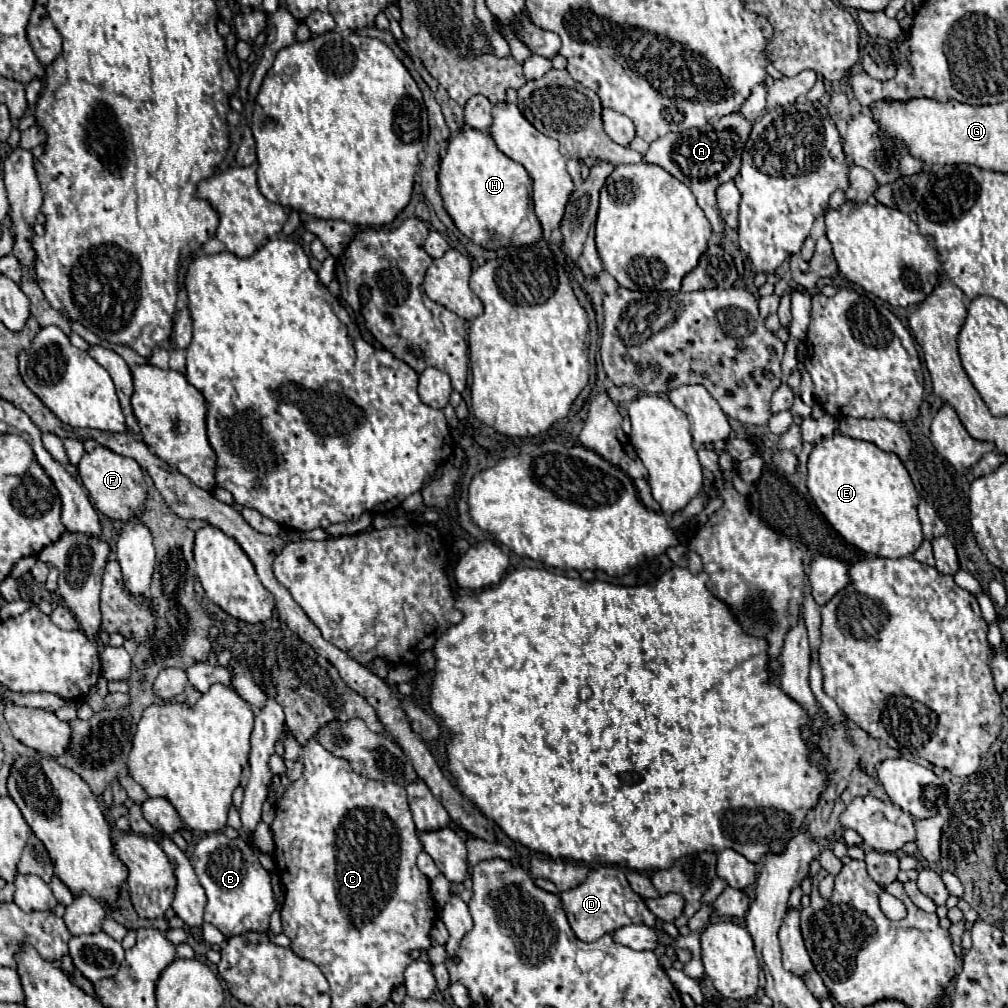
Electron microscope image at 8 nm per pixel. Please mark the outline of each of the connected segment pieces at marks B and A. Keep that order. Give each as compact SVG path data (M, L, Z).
M225 833L205 835L193 851L193 869L207 893L205 923L215 925L225 937L247 931L267 931L269 917L275 911L275 897L271 891L271 875L261 867L249 845L237 837L229 839Z
M725 115L713 125L703 125L699 129L689 129L683 133L667 133L665 137L653 141L649 151L645 153L645 159L649 163L663 167L667 173L677 177L681 183L685 183L693 191L697 205L703 209L705 217L709 219L709 223L713 227L713 233L717 233L717 235L721 235L725 231L725 223L719 217L715 191L721 183L731 181L739 173L741 151L745 147L751 127L753 125L747 119L739 119L739 117L737 119L731 117L729 125L727 125L727 115Z

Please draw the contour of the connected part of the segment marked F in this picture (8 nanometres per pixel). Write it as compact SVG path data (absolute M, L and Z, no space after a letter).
M97 445L91 453L85 453L77 465L79 477L89 491L91 503L109 519L119 519L127 521L135 513L141 513L145 507L145 497L147 497L147 485L143 479L143 471L135 459L117 455L109 451L103 445Z

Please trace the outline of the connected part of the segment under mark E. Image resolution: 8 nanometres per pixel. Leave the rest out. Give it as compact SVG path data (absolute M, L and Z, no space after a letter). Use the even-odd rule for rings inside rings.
M835 435L831 439L823 439L815 443L809 461L807 461L807 489L825 515L825 519L835 527L835 531L851 545L859 547L865 553L873 553L877 557L899 559L905 555L913 555L923 541L921 523L917 517L919 495L917 489L895 453L881 451L875 443L859 441L845 435Z

